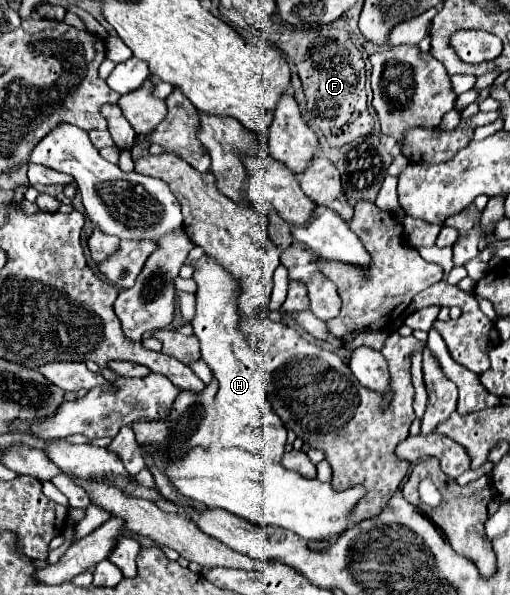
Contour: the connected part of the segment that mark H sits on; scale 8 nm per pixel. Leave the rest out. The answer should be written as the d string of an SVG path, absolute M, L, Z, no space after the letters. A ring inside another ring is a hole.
M207 255L199 259L193 279L199 285L199 291L197 291L197 311L191 325L201 343L201 357L205 359L205 363L211 367L213 375L219 381L219 391L215 401L221 423L221 443L251 453L269 455L273 461L279 463L285 451L287 429L283 427L279 415L273 411L267 399L267 391L263 387L263 371L255 361L255 351L237 331L239 287L235 279Z

